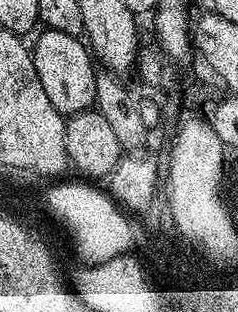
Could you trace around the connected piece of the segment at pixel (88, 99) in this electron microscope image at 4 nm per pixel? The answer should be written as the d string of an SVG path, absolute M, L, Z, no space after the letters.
M51 28L39 31L37 36L38 41L32 44L34 65L36 74L40 74L40 86L44 86L44 94L48 94L52 106L66 118L91 111L95 107L98 72L89 47L79 37L60 34L60 30Z

